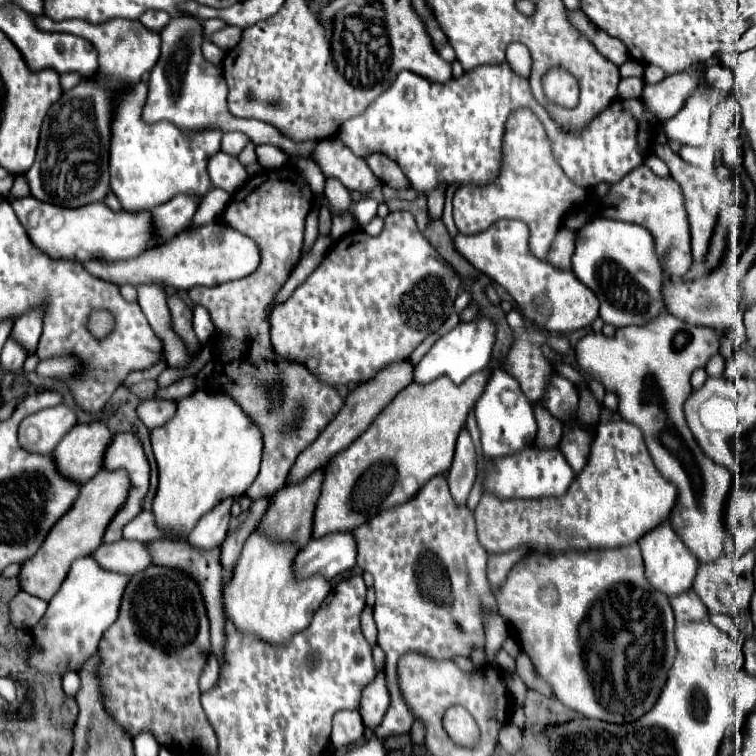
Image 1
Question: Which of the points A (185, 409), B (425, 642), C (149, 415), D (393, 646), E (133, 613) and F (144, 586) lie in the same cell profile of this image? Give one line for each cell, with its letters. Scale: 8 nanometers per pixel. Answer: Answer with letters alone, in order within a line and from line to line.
A
B D
C
E F

